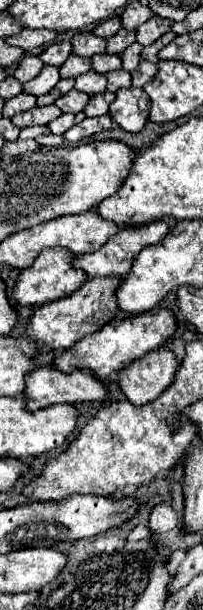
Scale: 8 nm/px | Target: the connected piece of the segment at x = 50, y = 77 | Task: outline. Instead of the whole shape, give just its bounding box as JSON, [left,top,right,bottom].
[23,66,61,96]

